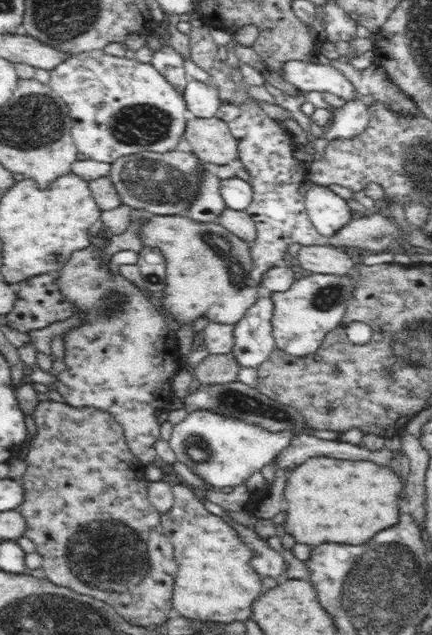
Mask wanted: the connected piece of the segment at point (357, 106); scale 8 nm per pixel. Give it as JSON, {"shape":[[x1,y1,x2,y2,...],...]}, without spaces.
{"shape":[[359,99,347,101,343,106,333,108,333,121,325,135,329,140,351,139,363,133,370,122,368,107]]}

